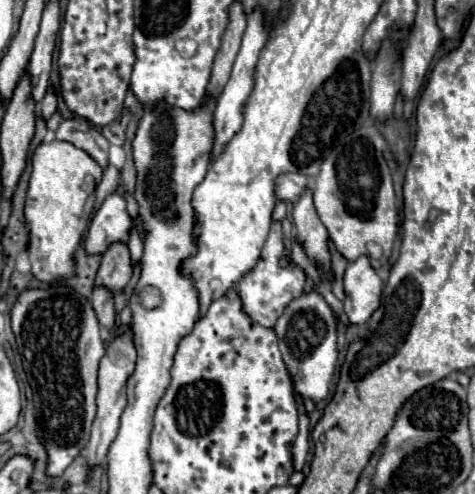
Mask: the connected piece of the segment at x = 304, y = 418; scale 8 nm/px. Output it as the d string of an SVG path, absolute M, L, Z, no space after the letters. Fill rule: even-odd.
M296 395L296 401L298 401L298 409L300 409L300 431L298 431L298 437L296 437L296 441L294 441L292 455L294 455L294 471L302 471L304 463L306 463L306 457L308 457L308 433L310 433L310 423L308 423L308 415L306 415L306 411L304 411L304 405L302 405L300 395Z

